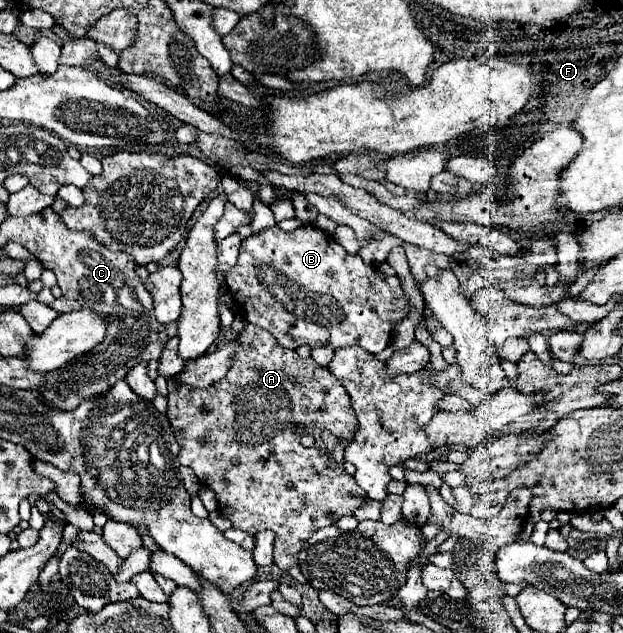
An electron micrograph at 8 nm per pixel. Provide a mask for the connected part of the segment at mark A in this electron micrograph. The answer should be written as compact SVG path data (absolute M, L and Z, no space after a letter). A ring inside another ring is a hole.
M246 323L244 331L238 335L236 341L240 343L240 347L238 347L238 351L232 355L232 365L230 365L226 377L220 379L220 381L216 381L210 389L188 389L188 387L184 387L184 385L178 385L172 377L168 379L168 391L170 391L170 393L168 393L168 411L166 411L166 417L168 417L170 425L172 425L172 431L174 431L176 441L178 441L178 445L180 445L180 453L178 453L180 465L190 467L202 485L212 487L212 489L216 491L218 507L220 507L220 511L224 511L222 515L226 515L226 517L232 521L232 527L242 529L242 531L246 531L246 533L258 533L258 531L264 531L264 529L274 531L274 533L276 533L276 539L274 539L274 563L276 563L282 571L286 571L288 567L298 565L298 563L296 563L296 555L298 555L298 551L300 551L300 545L304 545L304 541L306 541L314 531L318 531L318 529L322 529L322 527L326 527L326 525L334 525L334 523L336 523L340 517L344 517L344 515L352 515L352 511L358 509L360 505L364 505L366 499L368 499L368 497L364 495L364 491L360 491L360 485L356 483L356 479L354 479L352 475L348 475L346 469L344 469L344 447L354 439L354 435L356 435L356 431L358 431L358 419L356 419L356 413L352 411L348 393L344 391L344 387L340 385L340 381L328 371L328 367L318 365L318 363L312 361L310 357L308 357L308 359L302 359L302 357L300 357L296 351L292 351L292 349L282 349L282 347L276 343L276 339L272 339L272 335L268 335L268 331L264 331L264 329L256 327L256 325L250 325L250 323ZM322 431L330 431L332 435L336 435L336 437L340 439L338 445L336 445L336 451L334 451L334 455L332 455L334 461L338 463L338 467L334 467L334 469L326 467L326 459L328 459L328 457L326 457L326 455L320 455L320 449L316 449L316 447L314 447L314 449L306 449L306 447L302 447L302 443L300 443L300 437L302 437L302 435L310 433L310 435L314 435L314 437L320 437Z

